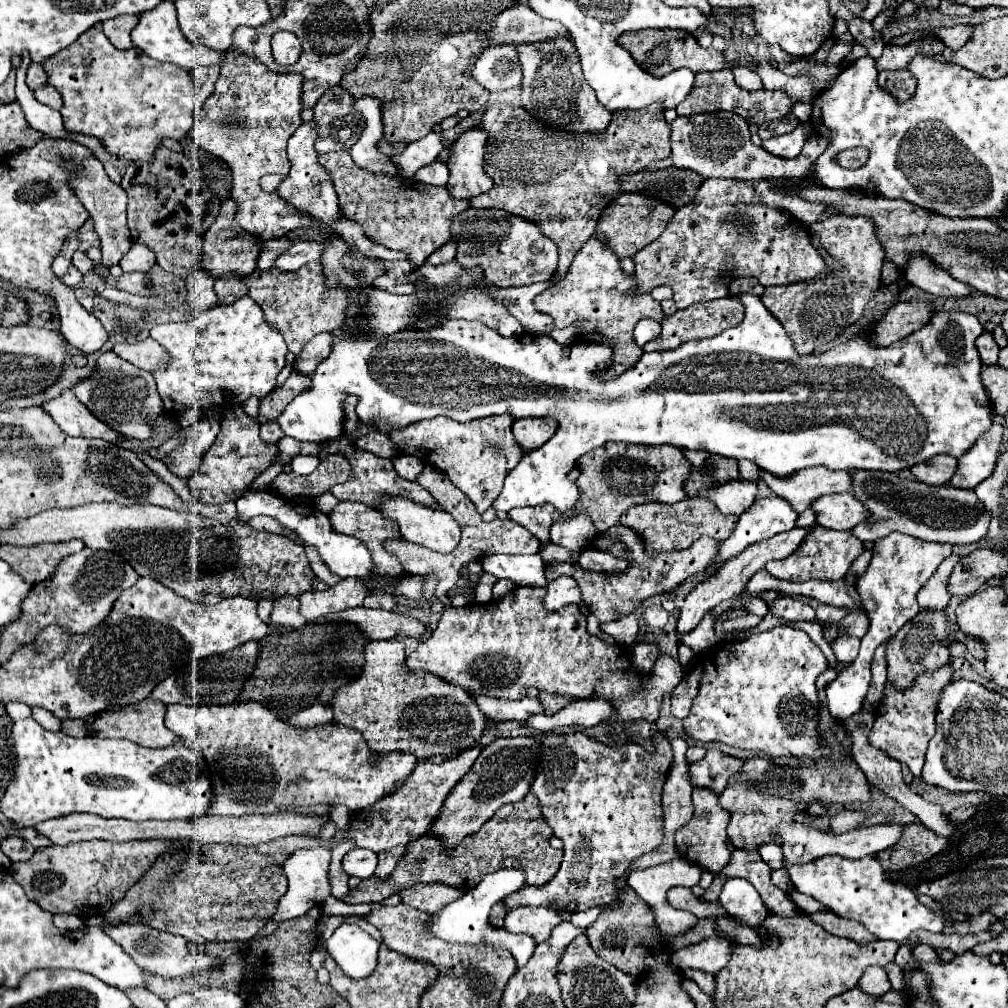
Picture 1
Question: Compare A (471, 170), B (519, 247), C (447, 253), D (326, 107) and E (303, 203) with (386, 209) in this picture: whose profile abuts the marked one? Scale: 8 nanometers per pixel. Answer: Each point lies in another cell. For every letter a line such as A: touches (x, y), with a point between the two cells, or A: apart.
A: touches (453, 196)
B: touches (454, 218)
C: touches (438, 248)
D: touches (334, 151)
E: touches (330, 181)

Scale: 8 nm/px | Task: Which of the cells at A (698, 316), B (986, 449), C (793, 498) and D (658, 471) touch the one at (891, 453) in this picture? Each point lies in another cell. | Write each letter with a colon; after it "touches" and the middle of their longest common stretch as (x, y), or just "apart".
A: touches (704, 338)
B: touches (977, 440)
C: touches (803, 469)
D: touches (627, 443)

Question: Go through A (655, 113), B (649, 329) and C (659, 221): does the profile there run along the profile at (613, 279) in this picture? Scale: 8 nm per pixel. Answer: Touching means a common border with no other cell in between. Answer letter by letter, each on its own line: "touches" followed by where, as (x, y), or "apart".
A: touches (573, 258)
B: touches (635, 327)
C: touches (608, 245)

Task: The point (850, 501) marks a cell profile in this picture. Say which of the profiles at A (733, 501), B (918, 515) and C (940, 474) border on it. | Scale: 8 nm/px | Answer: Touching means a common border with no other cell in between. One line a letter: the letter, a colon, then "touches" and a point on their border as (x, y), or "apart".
A: apart
B: touches (863, 506)
C: apart

